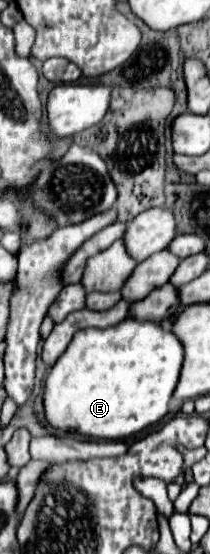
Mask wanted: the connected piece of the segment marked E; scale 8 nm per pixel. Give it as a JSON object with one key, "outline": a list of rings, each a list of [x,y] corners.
{"outline":[[[127,317],[111,329],[81,329],[47,375],[45,417],[59,431],[71,431],[91,439],[125,439],[155,425],[169,413],[169,401],[179,383],[183,359],[183,343],[173,331],[163,329],[155,321]]]}

